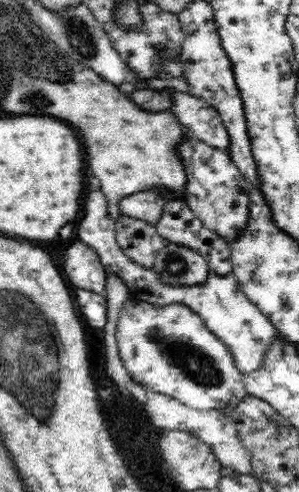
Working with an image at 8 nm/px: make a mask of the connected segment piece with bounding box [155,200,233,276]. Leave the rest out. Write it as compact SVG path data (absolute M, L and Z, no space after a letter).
M167 200L160 221L155 225L155 228L158 231L158 235L166 241L201 254L206 259L210 271L222 276L233 273L228 244L214 231L204 227L202 220L195 216L194 212L183 200Z

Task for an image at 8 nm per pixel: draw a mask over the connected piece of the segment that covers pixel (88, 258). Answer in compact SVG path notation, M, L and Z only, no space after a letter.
M75 241L62 264L63 274L70 280L71 286L104 294L107 284L107 271L98 257L98 253L88 244Z

